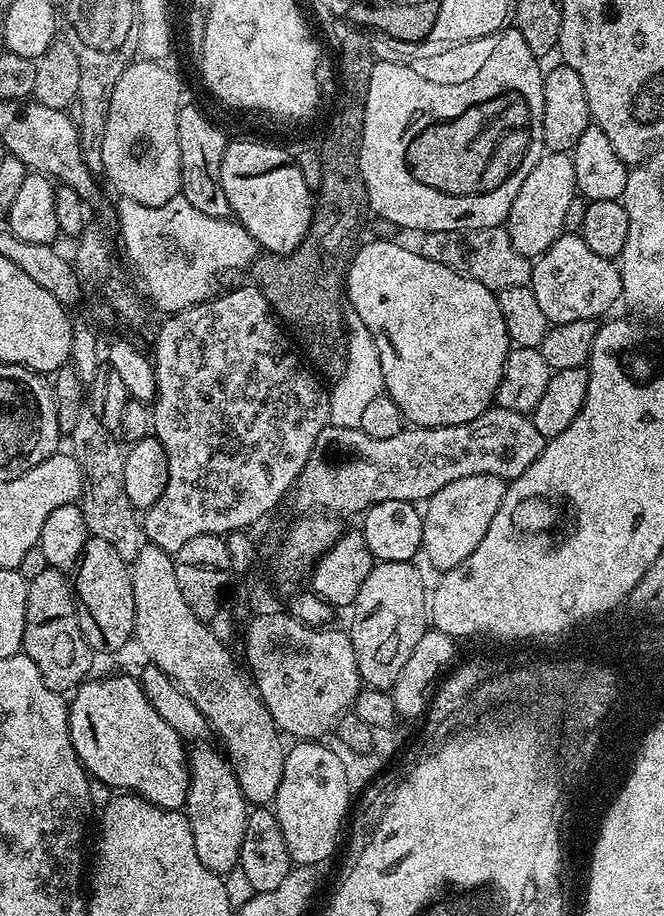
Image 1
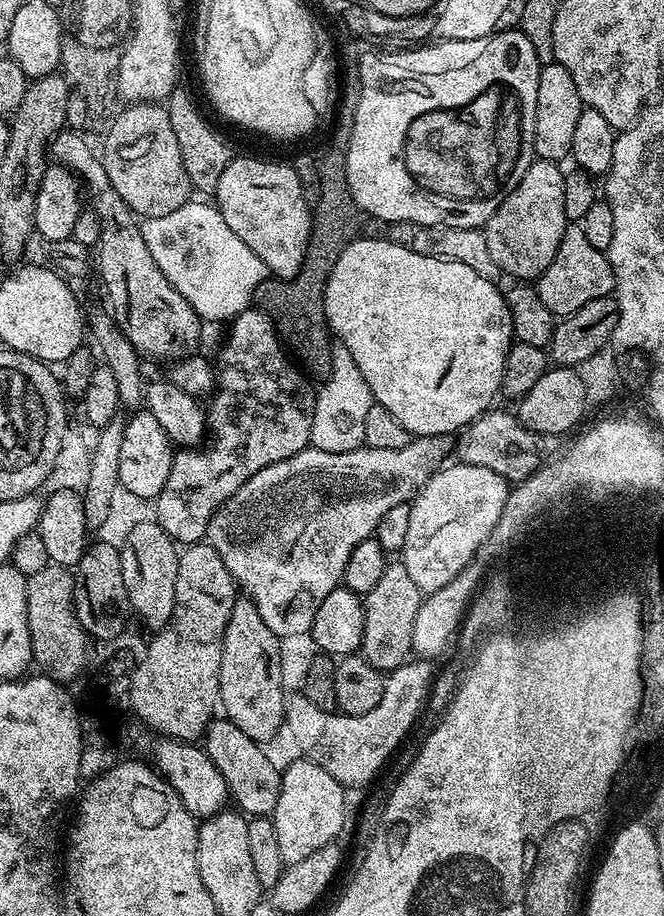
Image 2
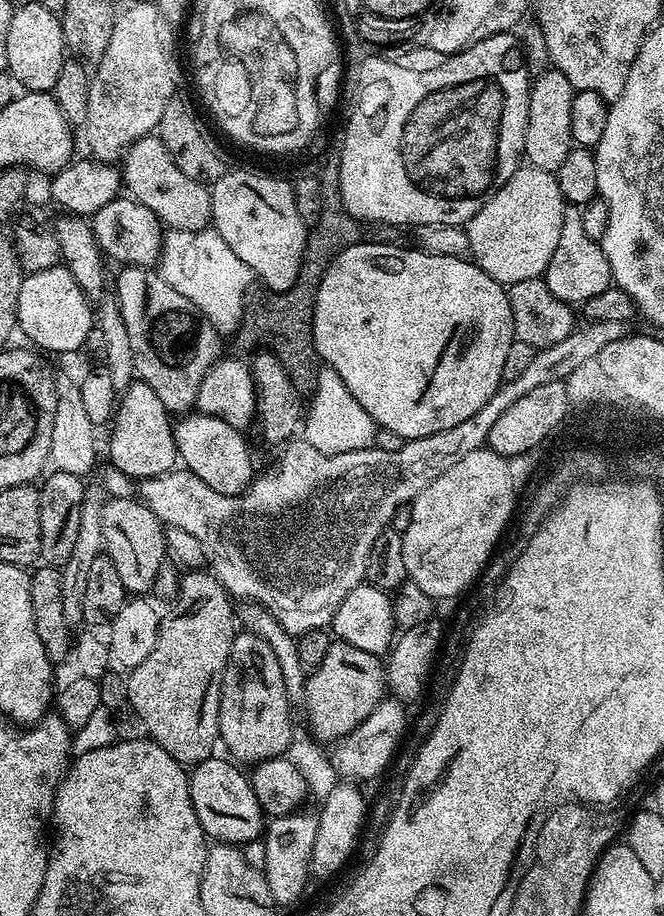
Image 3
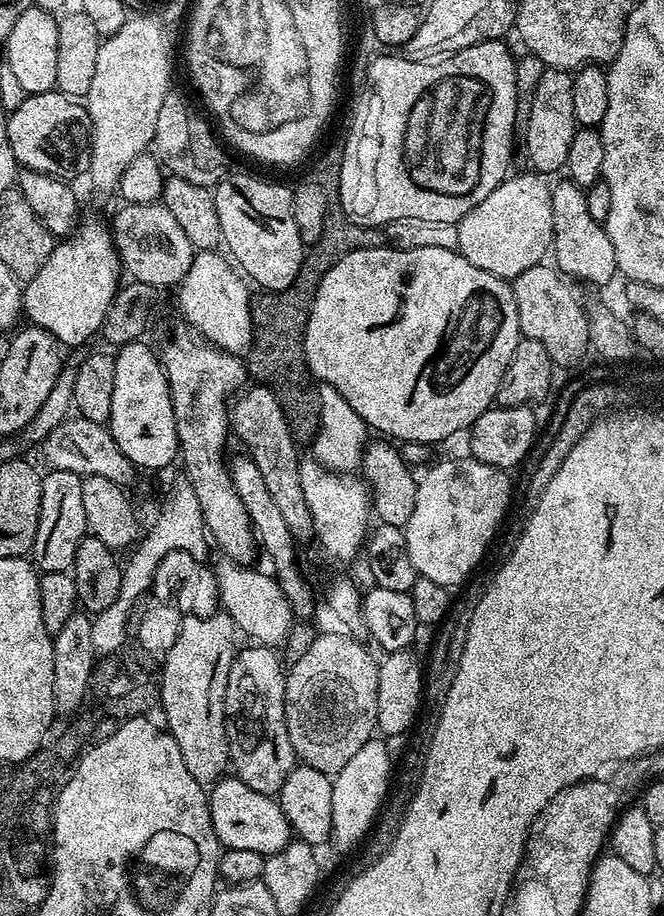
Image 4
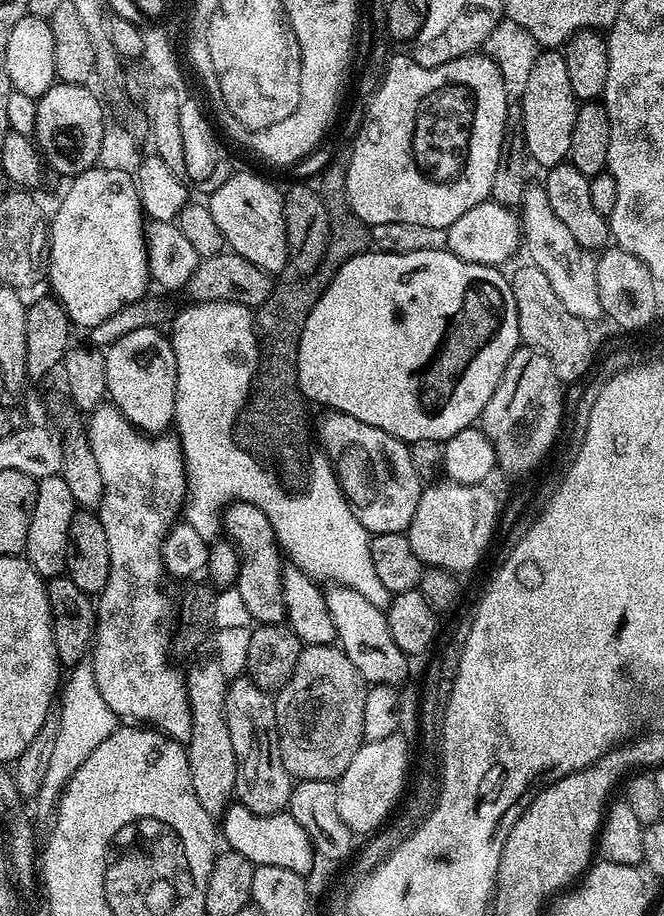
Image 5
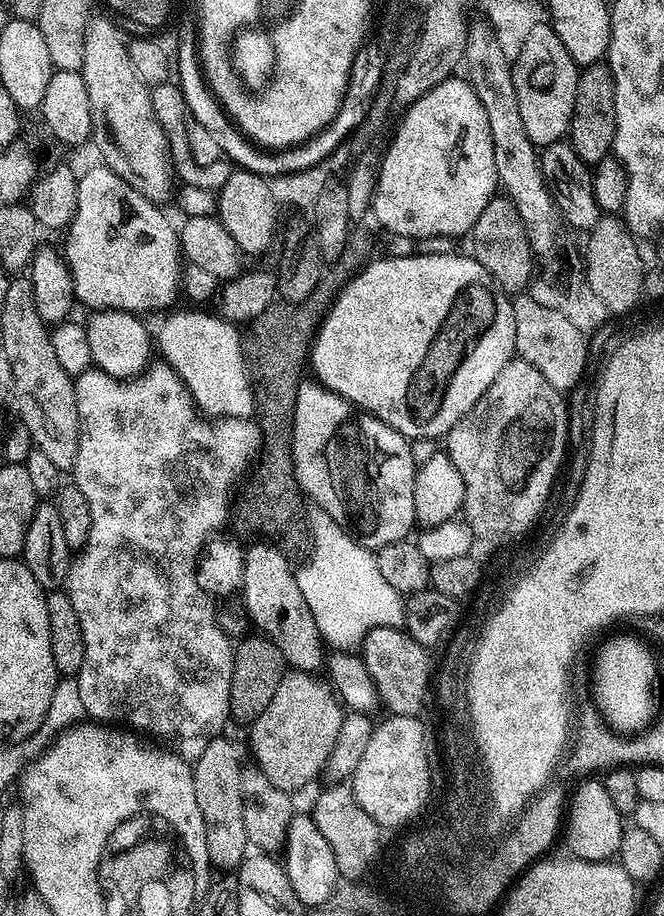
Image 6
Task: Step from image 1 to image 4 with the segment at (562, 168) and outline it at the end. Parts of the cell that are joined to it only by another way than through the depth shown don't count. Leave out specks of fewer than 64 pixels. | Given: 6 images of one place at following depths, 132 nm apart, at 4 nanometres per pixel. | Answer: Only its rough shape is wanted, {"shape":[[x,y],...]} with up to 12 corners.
{"shape":[[543,175],[505,178],[456,225],[460,255],[515,280],[552,247]]}

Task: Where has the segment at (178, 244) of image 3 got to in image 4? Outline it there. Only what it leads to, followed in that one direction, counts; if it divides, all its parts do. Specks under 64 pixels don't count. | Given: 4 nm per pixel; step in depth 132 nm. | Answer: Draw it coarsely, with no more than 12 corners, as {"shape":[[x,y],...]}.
{"shape":[[197,251],[179,315],[215,348],[252,347],[245,277]]}

